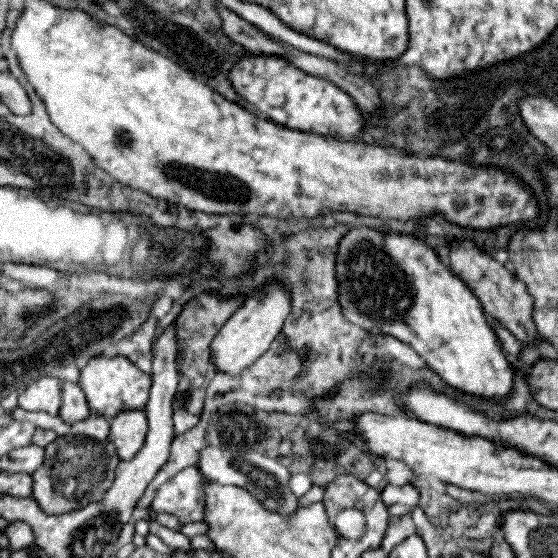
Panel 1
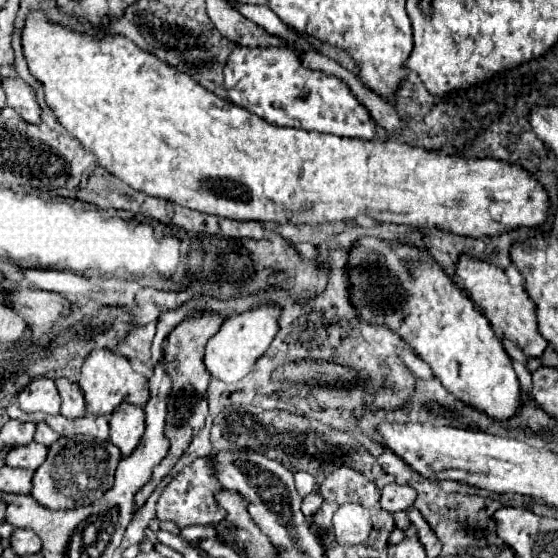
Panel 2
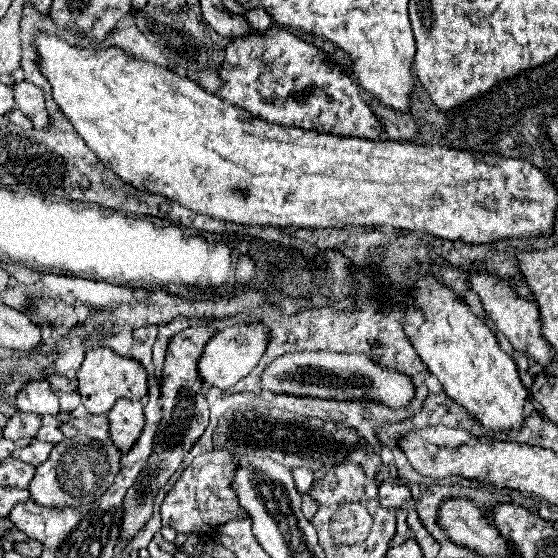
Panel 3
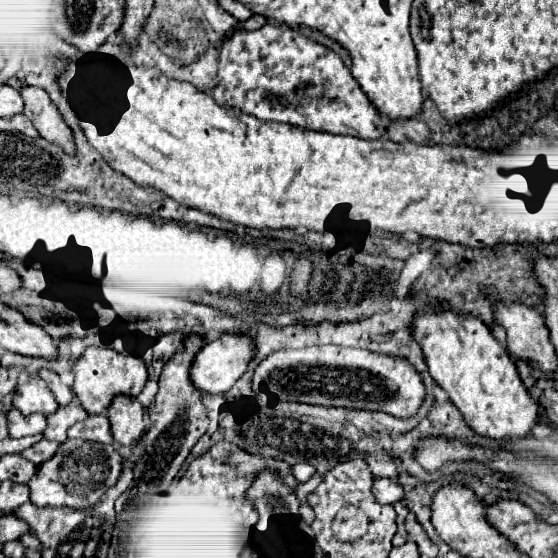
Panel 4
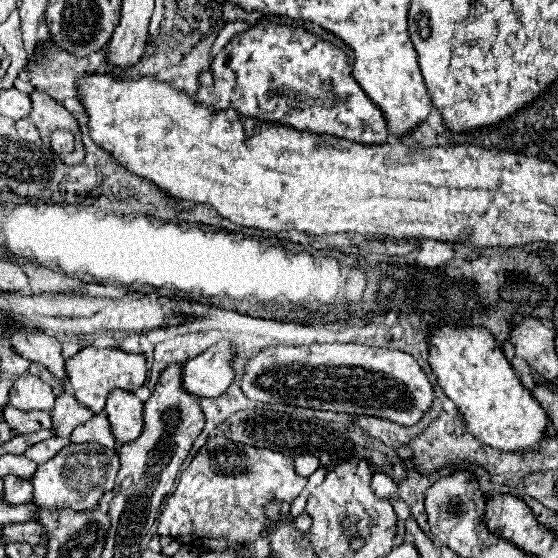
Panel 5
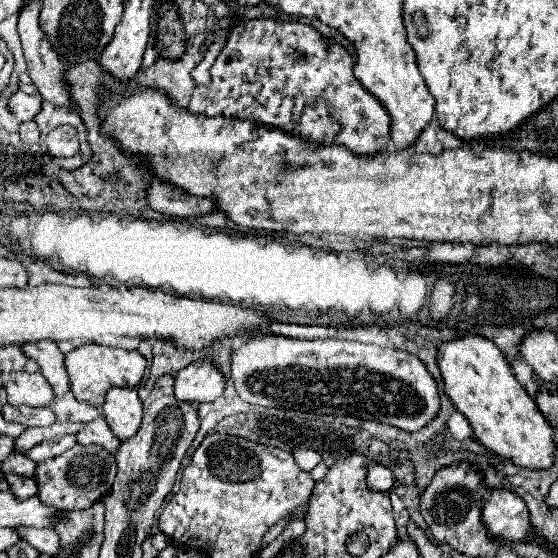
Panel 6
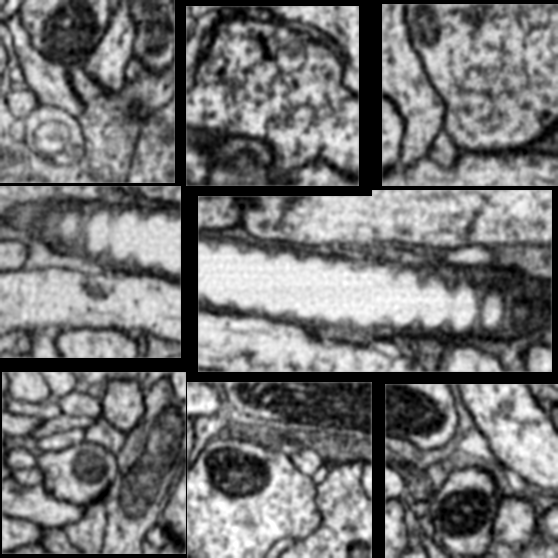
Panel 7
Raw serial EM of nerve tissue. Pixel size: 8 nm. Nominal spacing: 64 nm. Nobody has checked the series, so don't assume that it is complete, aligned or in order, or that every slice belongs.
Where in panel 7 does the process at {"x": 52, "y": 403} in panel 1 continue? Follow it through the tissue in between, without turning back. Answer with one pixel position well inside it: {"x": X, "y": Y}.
{"x": 26, "y": 383}

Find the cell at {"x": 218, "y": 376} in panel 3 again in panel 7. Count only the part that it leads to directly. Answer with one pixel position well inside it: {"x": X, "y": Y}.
{"x": 191, "y": 398}

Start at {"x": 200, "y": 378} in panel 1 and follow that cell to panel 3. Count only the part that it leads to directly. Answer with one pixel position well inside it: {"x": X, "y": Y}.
{"x": 186, "y": 414}

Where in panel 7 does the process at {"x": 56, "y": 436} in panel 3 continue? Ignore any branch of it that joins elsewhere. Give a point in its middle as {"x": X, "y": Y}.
{"x": 75, "y": 405}

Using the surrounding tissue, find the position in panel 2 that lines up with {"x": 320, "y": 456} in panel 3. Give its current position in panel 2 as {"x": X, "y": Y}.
{"x": 320, "y": 456}

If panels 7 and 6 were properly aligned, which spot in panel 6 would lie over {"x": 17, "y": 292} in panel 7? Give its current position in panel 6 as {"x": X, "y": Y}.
{"x": 22, "y": 307}

